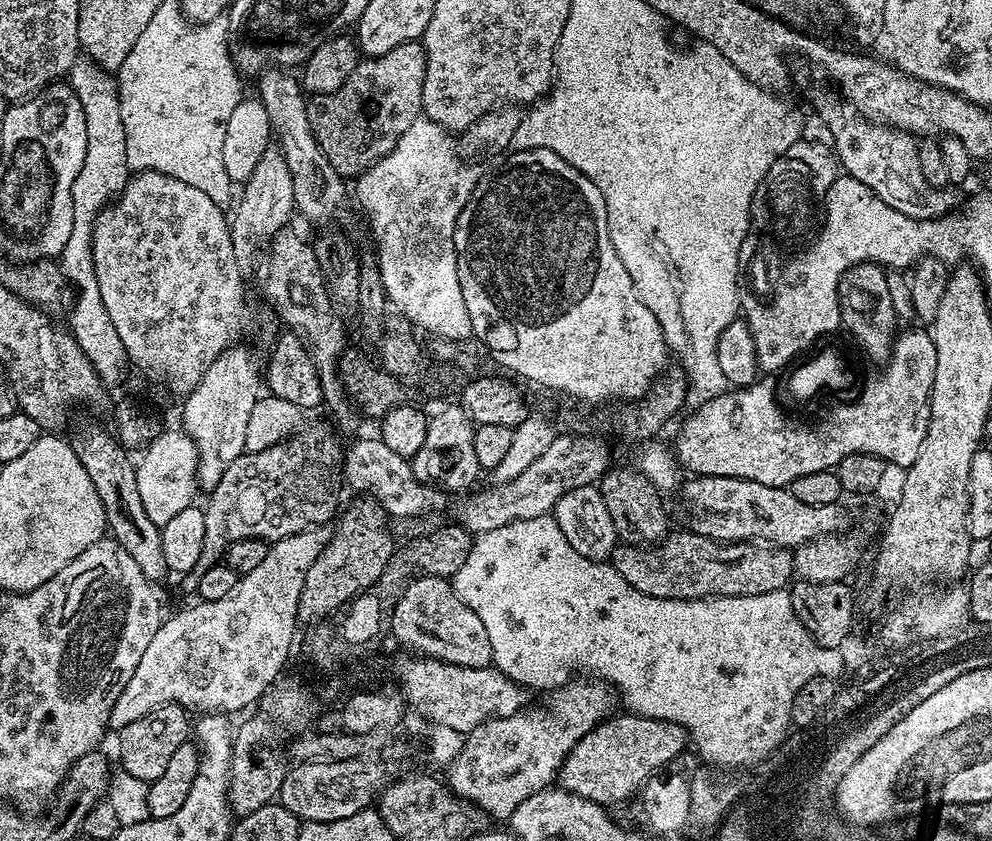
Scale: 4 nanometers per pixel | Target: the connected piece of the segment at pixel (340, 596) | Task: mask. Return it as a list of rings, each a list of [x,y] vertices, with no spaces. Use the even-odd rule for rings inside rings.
[[[372,498],[357,500],[360,500],[357,504],[349,506],[340,525],[335,525],[331,540],[306,574],[301,598],[298,599],[297,618],[301,625],[311,626],[317,620],[327,620],[329,616],[341,611],[355,596],[374,586],[390,562],[394,543],[384,525],[384,508]]]

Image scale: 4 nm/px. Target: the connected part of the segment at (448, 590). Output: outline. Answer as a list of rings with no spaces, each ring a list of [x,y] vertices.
[[[423,576],[406,586],[406,594],[394,606],[390,632],[393,637],[396,635],[398,643],[413,648],[411,651],[421,656],[471,668],[487,668],[492,664],[490,638],[482,618],[458,598],[451,583],[442,576]]]

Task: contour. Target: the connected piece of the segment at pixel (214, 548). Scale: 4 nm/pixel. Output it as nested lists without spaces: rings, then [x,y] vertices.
[[[318,426],[303,432],[297,431],[266,450],[244,452],[230,462],[218,485],[209,491],[210,498],[204,506],[206,531],[202,551],[198,562],[179,579],[184,593],[197,593],[202,575],[210,566],[221,563],[229,543],[258,538],[271,544],[331,521],[344,486],[344,450]]]

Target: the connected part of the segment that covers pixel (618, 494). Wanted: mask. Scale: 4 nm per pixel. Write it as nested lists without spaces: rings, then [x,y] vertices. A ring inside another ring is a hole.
[[[631,466],[625,468],[609,467],[600,477],[598,487],[610,518],[614,518],[616,535],[623,543],[637,546],[655,546],[669,535],[668,512],[664,509],[665,497],[646,478],[646,474],[636,471]]]

